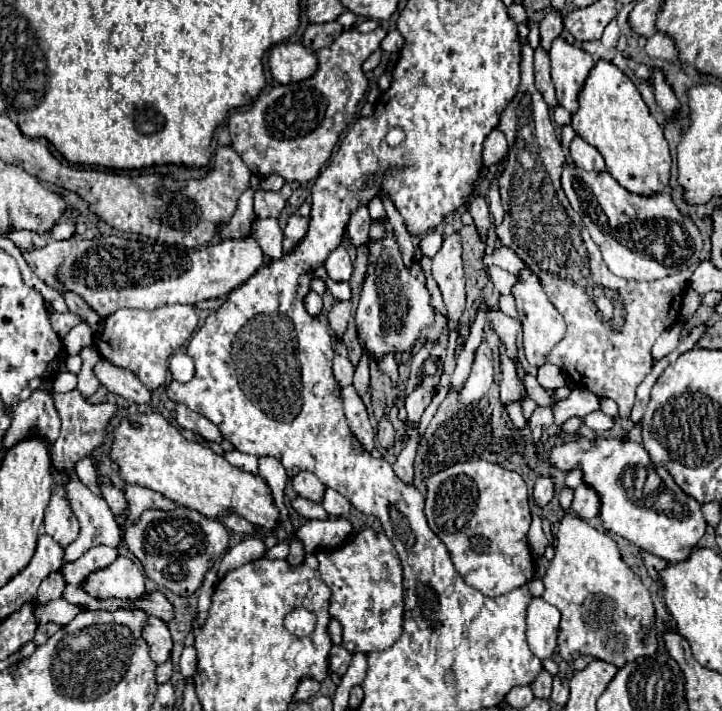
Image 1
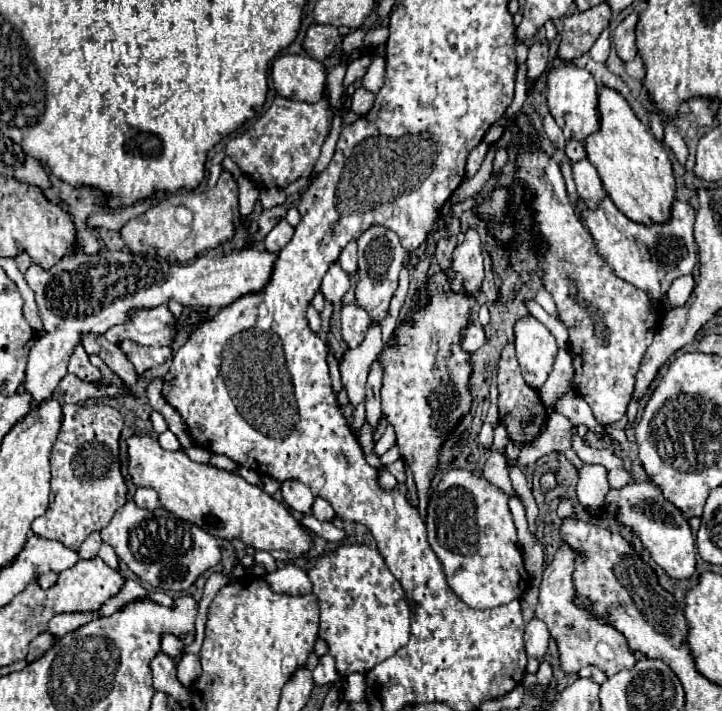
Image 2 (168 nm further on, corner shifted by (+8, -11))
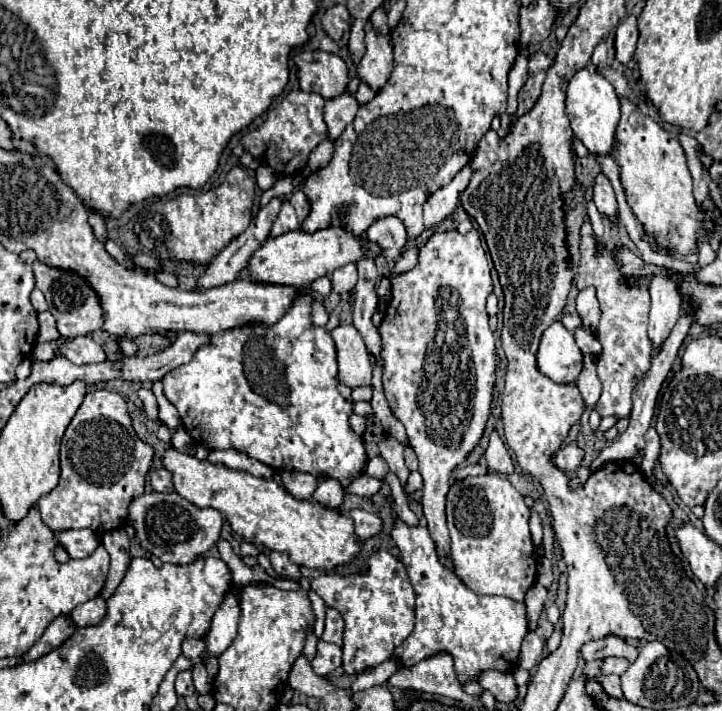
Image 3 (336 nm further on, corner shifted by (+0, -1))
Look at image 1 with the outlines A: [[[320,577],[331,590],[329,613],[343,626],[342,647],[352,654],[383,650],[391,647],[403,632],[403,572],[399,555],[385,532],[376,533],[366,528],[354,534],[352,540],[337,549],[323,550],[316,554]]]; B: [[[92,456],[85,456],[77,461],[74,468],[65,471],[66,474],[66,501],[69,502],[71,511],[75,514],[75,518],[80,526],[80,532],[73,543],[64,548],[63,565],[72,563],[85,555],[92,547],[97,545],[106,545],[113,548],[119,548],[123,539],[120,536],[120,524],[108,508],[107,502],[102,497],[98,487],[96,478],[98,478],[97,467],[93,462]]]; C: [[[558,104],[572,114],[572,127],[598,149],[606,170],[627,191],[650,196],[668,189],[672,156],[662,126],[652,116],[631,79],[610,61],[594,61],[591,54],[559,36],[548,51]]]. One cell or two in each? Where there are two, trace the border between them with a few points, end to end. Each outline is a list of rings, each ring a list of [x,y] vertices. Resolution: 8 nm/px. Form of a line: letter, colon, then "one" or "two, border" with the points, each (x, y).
A: one
B: two, border (74, 468), (73, 470), (78, 478), (101, 496)
C: two, border (596, 62), (586, 75), (582, 87), (578, 91), (576, 97), (577, 108), (571, 113)

